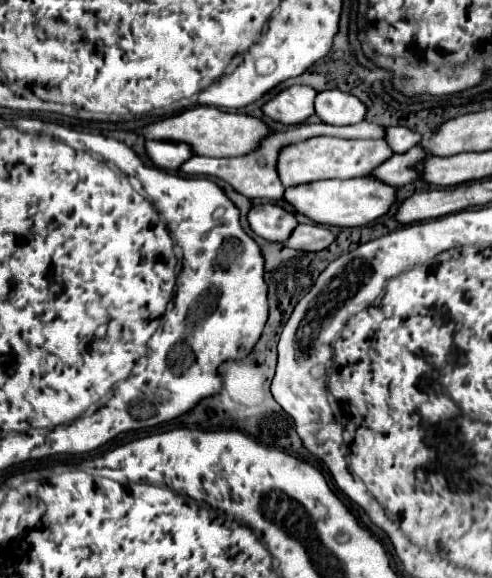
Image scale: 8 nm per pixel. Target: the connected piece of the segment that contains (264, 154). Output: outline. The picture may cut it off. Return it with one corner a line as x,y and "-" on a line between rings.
361,122
355,126
331,126
331,124
303,124
297,126
295,130
287,130
287,132
275,132
271,134
259,150
247,154
247,156
239,156
239,158
205,158
205,156
193,156
189,162
185,162
181,166
181,170
185,174
191,176
213,176
219,178
227,184
231,184
239,194
247,196
247,198
267,198
267,200
281,200
285,194
285,186
281,184
281,178
277,174
277,158
279,152
285,146
291,146
293,142
305,142
305,138
313,138
313,136
335,136
335,138
383,138
385,136
385,128
379,124
371,124
371,122

